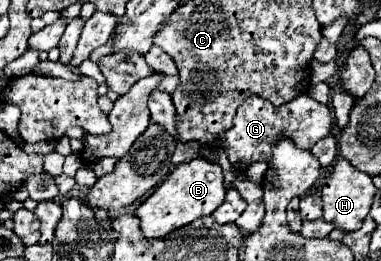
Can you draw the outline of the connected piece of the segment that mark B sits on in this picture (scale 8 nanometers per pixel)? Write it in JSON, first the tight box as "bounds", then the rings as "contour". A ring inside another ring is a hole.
{"bounds":[137,156,225,238],"contour":[[[199,156],[199,158],[193,158],[191,162],[179,164],[167,176],[167,180],[137,208],[143,236],[145,238],[163,238],[175,228],[191,224],[193,220],[197,220],[201,216],[213,214],[213,210],[217,206],[221,206],[223,198],[225,198],[223,172],[217,162],[211,162],[211,160]]]}

